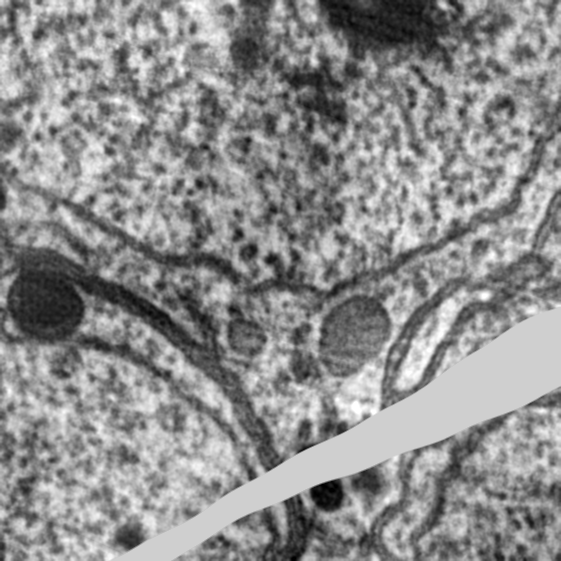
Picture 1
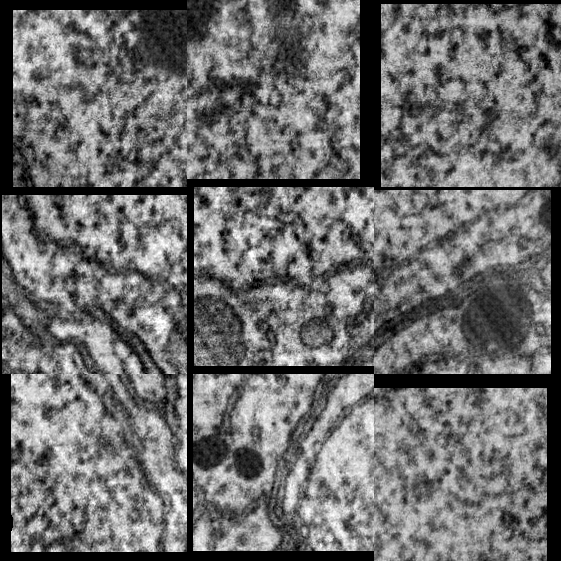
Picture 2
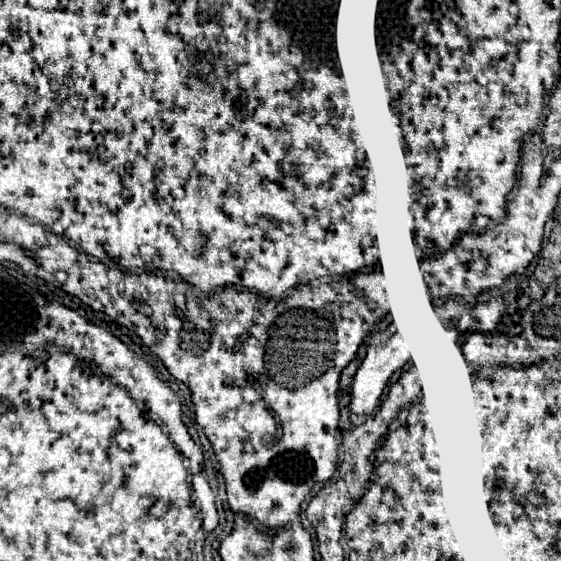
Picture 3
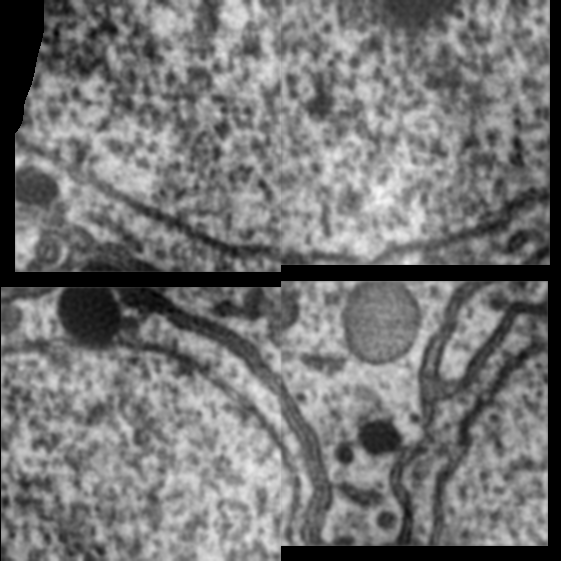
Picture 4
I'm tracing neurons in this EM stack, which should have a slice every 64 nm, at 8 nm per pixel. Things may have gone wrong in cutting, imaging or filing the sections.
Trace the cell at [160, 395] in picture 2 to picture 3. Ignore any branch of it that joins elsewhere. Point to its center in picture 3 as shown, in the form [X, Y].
[388, 351]

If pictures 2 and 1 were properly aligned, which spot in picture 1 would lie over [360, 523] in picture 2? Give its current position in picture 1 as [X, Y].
[211, 545]

